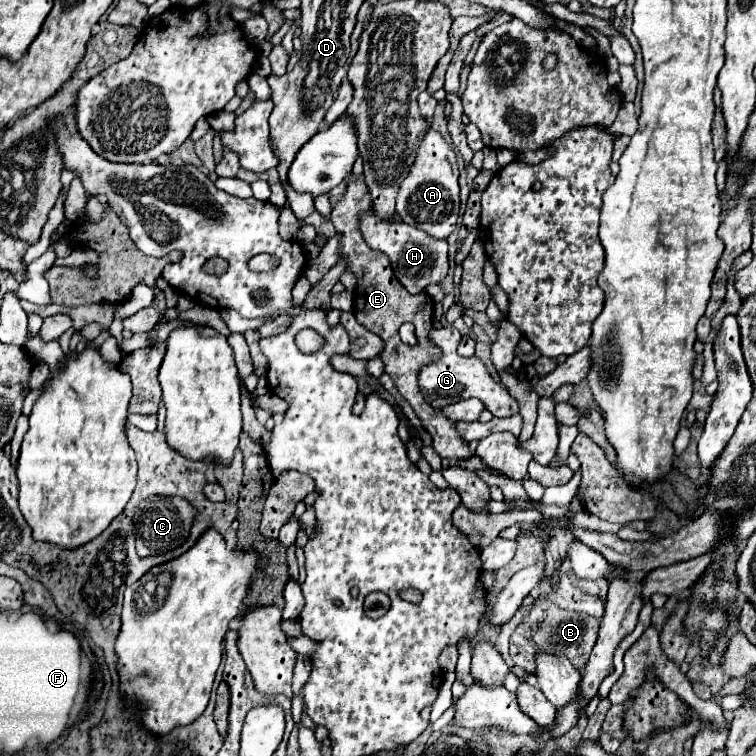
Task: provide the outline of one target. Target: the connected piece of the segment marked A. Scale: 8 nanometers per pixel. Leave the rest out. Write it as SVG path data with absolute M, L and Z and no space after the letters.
M428 130L416 152L414 164L408 176L402 180L396 196L396 214L410 226L428 232L432 238L448 238L456 228L460 212L460 186L458 186L458 164L456 152L436 132Z

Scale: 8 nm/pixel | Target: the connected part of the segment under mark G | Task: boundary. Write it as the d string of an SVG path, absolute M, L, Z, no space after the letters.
M454 326L434 328L428 334L428 338L434 346L438 346L442 350L438 360L426 364L418 372L418 386L420 386L420 392L422 392L422 396L428 404L432 404L434 408L444 408L444 406L448 406L452 402L458 402L458 400L464 400L464 398L478 398L478 400L484 402L484 408L492 412L492 416L518 414L518 402L508 394L504 384L496 382L488 374L486 366L476 356L464 358L456 352L456 348L458 348L458 330Z

